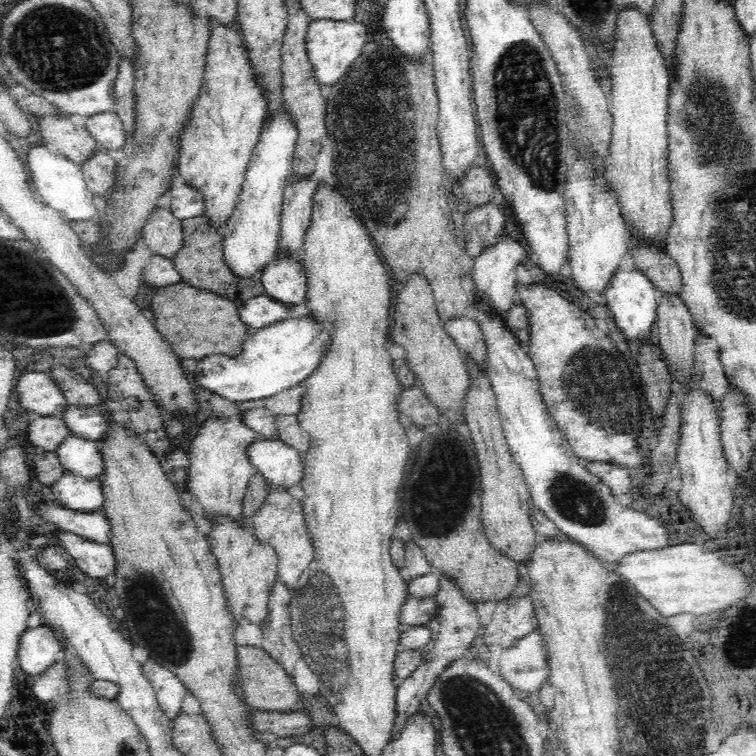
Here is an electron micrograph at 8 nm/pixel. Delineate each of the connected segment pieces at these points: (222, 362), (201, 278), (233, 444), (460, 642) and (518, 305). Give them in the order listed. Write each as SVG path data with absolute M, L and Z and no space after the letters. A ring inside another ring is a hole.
M310 312L280 319L252 331L244 341L240 355L211 355L200 360L192 377L230 402L265 399L305 381L320 366L331 350L333 330L332 317L316 317Z
M203 213L200 216L184 219L182 227L184 227L184 244L172 258L176 269L182 273L182 281L212 292L222 293L233 301L244 302L264 293L260 274L243 277L234 273L224 256L224 235L221 229L212 223L210 217Z
M236 407L228 416L210 413L210 416L202 422L201 429L198 430L188 448L189 466L184 490L188 491L194 500L202 506L204 518L208 520L212 520L216 515L242 516L242 502L248 481L253 474L258 473L258 469L250 461L249 449L252 444L262 440L263 437L245 423L245 412L244 408Z
M441 574L439 585L440 588L436 594L439 608L432 622L428 623L432 629L432 640L426 646L423 646L425 649L424 660L415 672L407 680L404 680L402 685L397 687L396 707L398 707L398 714L394 722L396 735L401 731L406 717L418 711L420 700L434 686L436 680L440 678L448 666L452 666L450 662L456 662L458 658L463 658L464 653L468 652L468 646L471 645L480 627L478 604L464 593L464 589L458 585L456 579L452 579L447 574Z
M512 236L499 237L494 243L484 247L472 261L472 276L474 289L478 291L475 296L488 299L496 311L505 315L510 325L510 331L516 333L520 341L526 341L530 334L530 321L528 320L528 307L519 301L516 268L528 256L528 245Z

